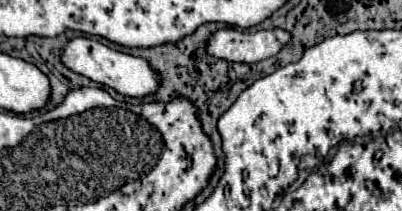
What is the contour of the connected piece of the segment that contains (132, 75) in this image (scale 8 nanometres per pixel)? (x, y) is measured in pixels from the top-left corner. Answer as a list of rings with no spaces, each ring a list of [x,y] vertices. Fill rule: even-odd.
[[[94,38],[70,40],[62,54],[62,62],[66,62],[66,66],[70,66],[70,70],[74,70],[98,84],[114,88],[118,94],[130,96],[130,98],[144,98],[144,96],[156,94],[158,86],[160,86],[160,74],[144,58],[114,50]]]

